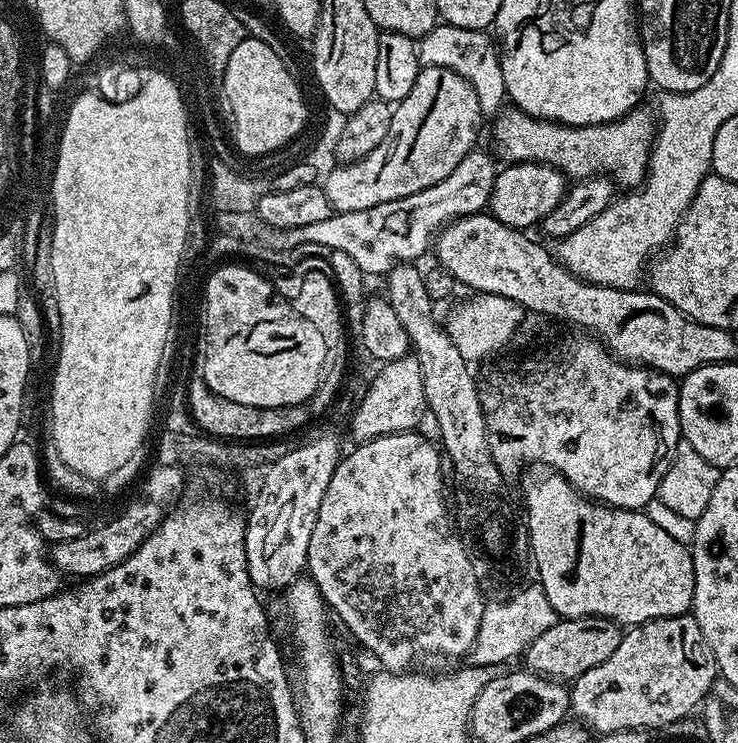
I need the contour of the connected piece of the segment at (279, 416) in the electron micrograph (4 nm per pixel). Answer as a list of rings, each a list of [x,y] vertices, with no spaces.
[[[193,375],[188,384],[188,412],[201,433],[229,442],[259,442],[291,437],[291,432],[304,428],[310,421],[310,412],[304,404],[294,406],[245,406],[242,402],[230,402],[222,394],[214,394],[206,386],[203,375]]]

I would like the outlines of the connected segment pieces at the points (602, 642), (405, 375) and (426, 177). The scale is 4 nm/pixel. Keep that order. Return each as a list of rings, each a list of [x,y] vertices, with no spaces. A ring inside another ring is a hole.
[[[604,616],[560,618],[556,625],[529,644],[522,660],[528,663],[525,665],[529,672],[537,672],[539,676],[546,676],[549,680],[575,682],[579,676],[586,674],[586,670],[594,670],[594,666],[606,662],[606,658],[610,658],[610,654],[618,650],[621,635],[621,625]]]
[[[409,354],[389,364],[380,364],[378,370],[380,373],[369,382],[352,416],[352,436],[356,442],[395,432],[411,432],[421,427],[420,419],[426,416],[422,374],[415,355]]]
[[[421,67],[418,78],[414,82],[414,90],[406,94],[406,98],[395,105],[390,130],[370,154],[360,160],[341,163],[328,177],[323,177],[322,187],[326,198],[330,198],[333,212],[357,212],[370,210],[370,206],[378,206],[382,202],[394,202],[398,198],[406,198],[410,194],[418,194],[418,190],[426,190],[426,186],[434,186],[446,178],[466,158],[468,152],[477,147],[476,135],[480,132],[482,113],[478,94],[454,70],[449,68]]]

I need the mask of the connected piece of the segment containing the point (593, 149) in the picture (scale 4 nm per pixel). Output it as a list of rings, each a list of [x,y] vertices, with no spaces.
[[[508,106],[495,117],[494,123],[494,152],[501,161],[504,159],[508,164],[549,164],[573,181],[585,180],[587,176],[606,176],[619,187],[621,184],[624,190],[635,190],[644,183],[658,127],[653,113],[651,116],[644,106],[630,109],[614,122],[594,126],[556,124],[552,120],[534,118],[521,108]]]

